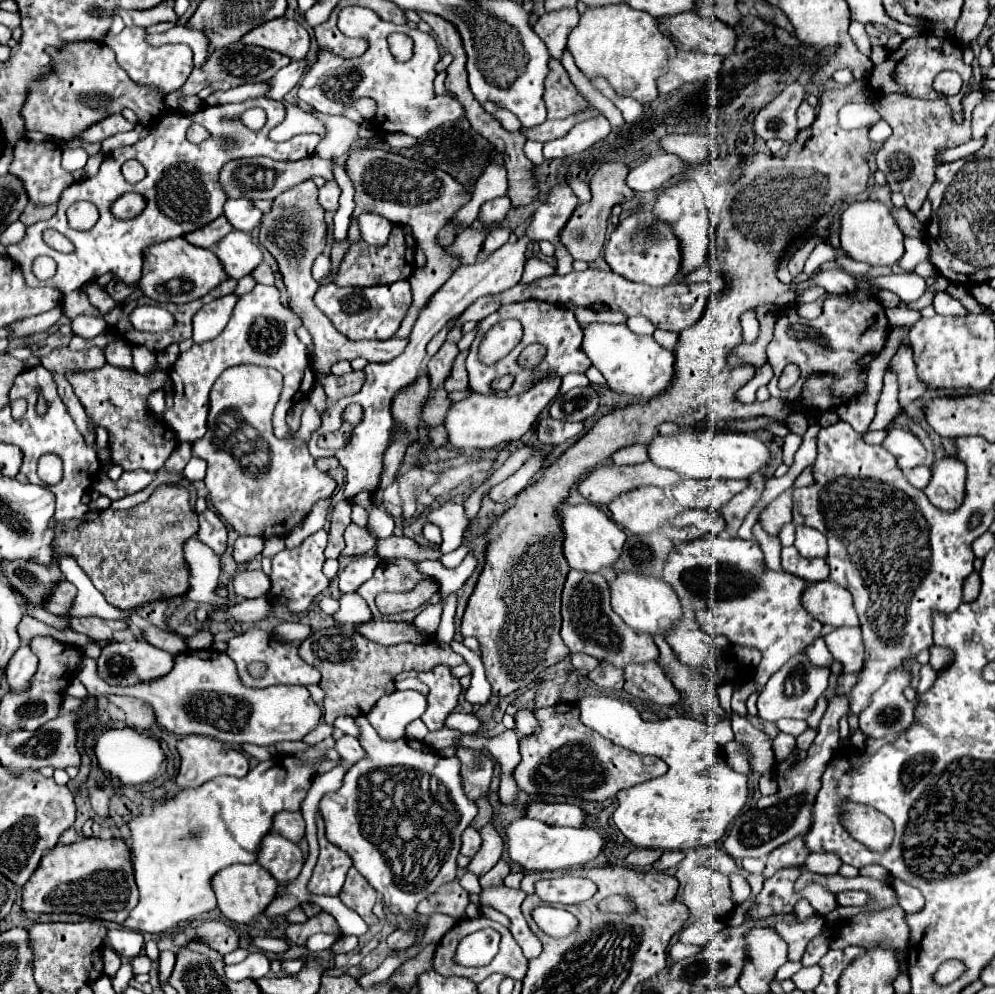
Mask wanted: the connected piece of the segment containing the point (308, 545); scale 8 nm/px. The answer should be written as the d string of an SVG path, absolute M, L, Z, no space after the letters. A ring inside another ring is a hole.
M319 529L317 533L309 535L299 547L293 549L283 549L273 557L271 565L271 589L267 593L267 599L271 601L273 607L281 605L289 613L305 613L313 599L329 585L329 579L323 575L323 563L325 563L325 545L327 545L327 531Z

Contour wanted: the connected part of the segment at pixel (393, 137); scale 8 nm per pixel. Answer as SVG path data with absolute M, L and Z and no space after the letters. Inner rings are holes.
M391 133L391 135L385 137L385 143L393 149L407 149L407 147L413 147L417 143L417 139L403 135L403 133Z

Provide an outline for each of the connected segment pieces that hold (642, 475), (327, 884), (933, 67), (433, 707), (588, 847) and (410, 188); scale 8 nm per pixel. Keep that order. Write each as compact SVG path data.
M651 461L627 467L605 465L597 467L585 481L579 483L579 493L591 503L611 503L617 495L635 487L655 485L659 489L671 489L681 477L671 469L655 467Z
M317 813L317 839L319 839L319 859L309 883L309 891L317 895L339 895L353 861L345 851L327 841L325 823L319 813Z
M919 35L919 37L911 37L907 41L901 43L901 51L903 51L903 61L897 63L893 79L899 83L899 93L905 93L909 97L919 97L919 99L937 99L941 97L933 88L933 79L941 73L941 71L957 71L963 77L963 85L959 93L955 97L948 97L949 109L951 109L951 117L957 123L963 121L963 109L961 101L965 96L969 80L972 75L971 66L963 63L961 51L955 47L957 43L947 37L947 39L935 39L933 35Z
M437 665L427 673L413 673L413 677L417 677L429 687L429 707L421 717L423 723L429 727L429 731L441 729L443 719L455 709L461 695L459 679L451 675L451 669L447 665Z
M521 817L511 821L507 827L509 837L509 857L519 863L523 871L553 871L553 869L573 869L579 865L587 865L597 859L603 851L605 839L589 827L555 827L537 819Z
M359 149L359 151L351 153L347 159L347 175L351 177L353 187L355 187L353 217L357 219L361 213L377 213L385 219L391 219L391 223L411 225L417 247L427 257L427 265L417 267L415 275L411 275L411 279L409 279L411 289L413 289L413 307L411 307L411 311L407 311L399 331L395 333L397 339L409 337L411 327L415 325L415 319L419 317L419 311L427 305L431 295L461 265L461 261L457 257L445 253L445 249L437 245L435 235L471 199L471 193L467 193L467 187L463 183L459 183L457 179L453 179L449 173L429 167L415 159L387 153L383 149Z

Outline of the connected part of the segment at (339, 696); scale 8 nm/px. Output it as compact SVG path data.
M329 627L305 639L299 647L299 657L321 671L323 679L319 687L325 691L323 701L325 721L333 725L333 721L339 715L351 715L351 717L367 715L379 697L395 691L393 677L401 671L411 669L409 665L413 663L413 655L423 653L423 649L425 645L409 645L409 643L385 647L365 639L357 631Z

